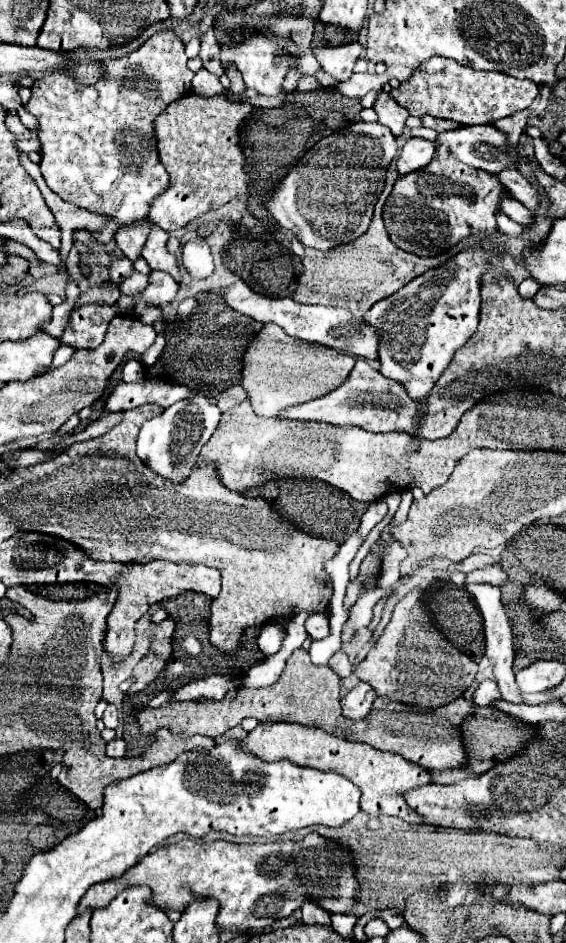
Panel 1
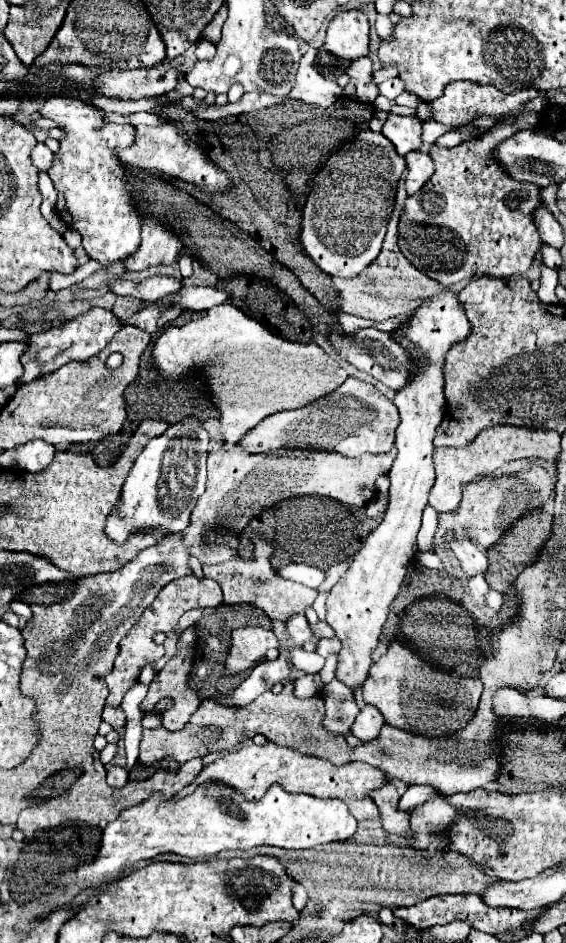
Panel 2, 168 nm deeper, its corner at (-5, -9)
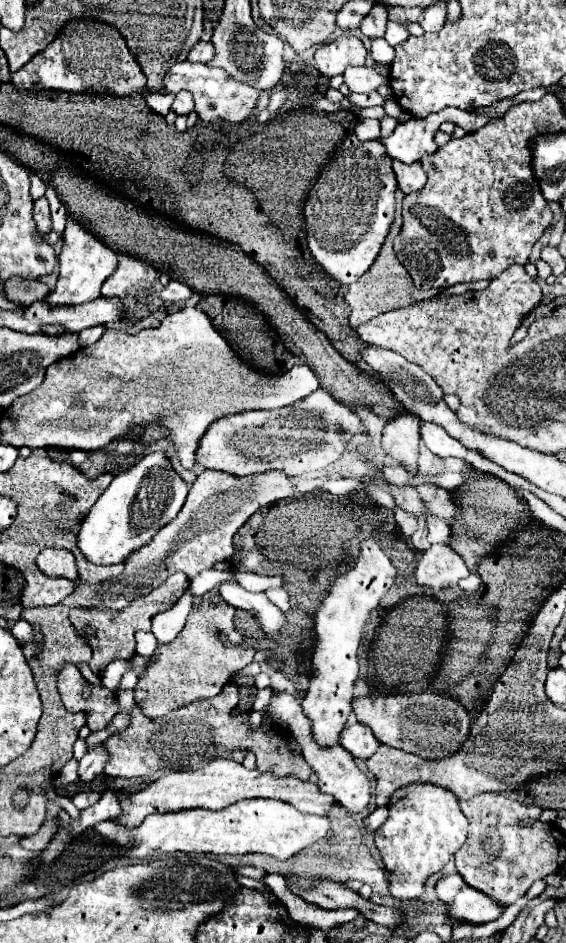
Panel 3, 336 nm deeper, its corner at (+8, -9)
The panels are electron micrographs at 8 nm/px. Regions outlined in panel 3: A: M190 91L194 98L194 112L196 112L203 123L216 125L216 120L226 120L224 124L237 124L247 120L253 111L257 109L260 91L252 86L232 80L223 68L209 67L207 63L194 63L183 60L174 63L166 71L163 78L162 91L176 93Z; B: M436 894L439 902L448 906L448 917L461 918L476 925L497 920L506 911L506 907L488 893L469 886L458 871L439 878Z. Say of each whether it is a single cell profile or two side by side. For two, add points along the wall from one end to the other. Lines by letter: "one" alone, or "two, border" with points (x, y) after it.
A: one
B: one

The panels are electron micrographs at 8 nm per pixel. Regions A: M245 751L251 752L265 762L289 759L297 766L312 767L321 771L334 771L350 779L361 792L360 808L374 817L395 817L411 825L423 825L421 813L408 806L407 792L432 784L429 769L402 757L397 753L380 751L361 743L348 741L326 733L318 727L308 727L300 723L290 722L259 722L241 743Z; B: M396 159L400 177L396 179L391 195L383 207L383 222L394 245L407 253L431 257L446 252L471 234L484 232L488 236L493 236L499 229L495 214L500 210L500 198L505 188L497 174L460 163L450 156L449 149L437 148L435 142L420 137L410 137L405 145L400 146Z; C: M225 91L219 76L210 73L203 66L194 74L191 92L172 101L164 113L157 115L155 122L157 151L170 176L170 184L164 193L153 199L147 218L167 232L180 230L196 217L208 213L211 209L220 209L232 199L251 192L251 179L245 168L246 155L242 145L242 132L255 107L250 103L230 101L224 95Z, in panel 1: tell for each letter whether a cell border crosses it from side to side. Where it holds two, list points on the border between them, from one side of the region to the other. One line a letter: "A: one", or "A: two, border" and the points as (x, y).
A: one
B: two, border (437, 148), (429, 163), (419, 169), (400, 175)
C: two, border (191, 92), (203, 96), (224, 93)

